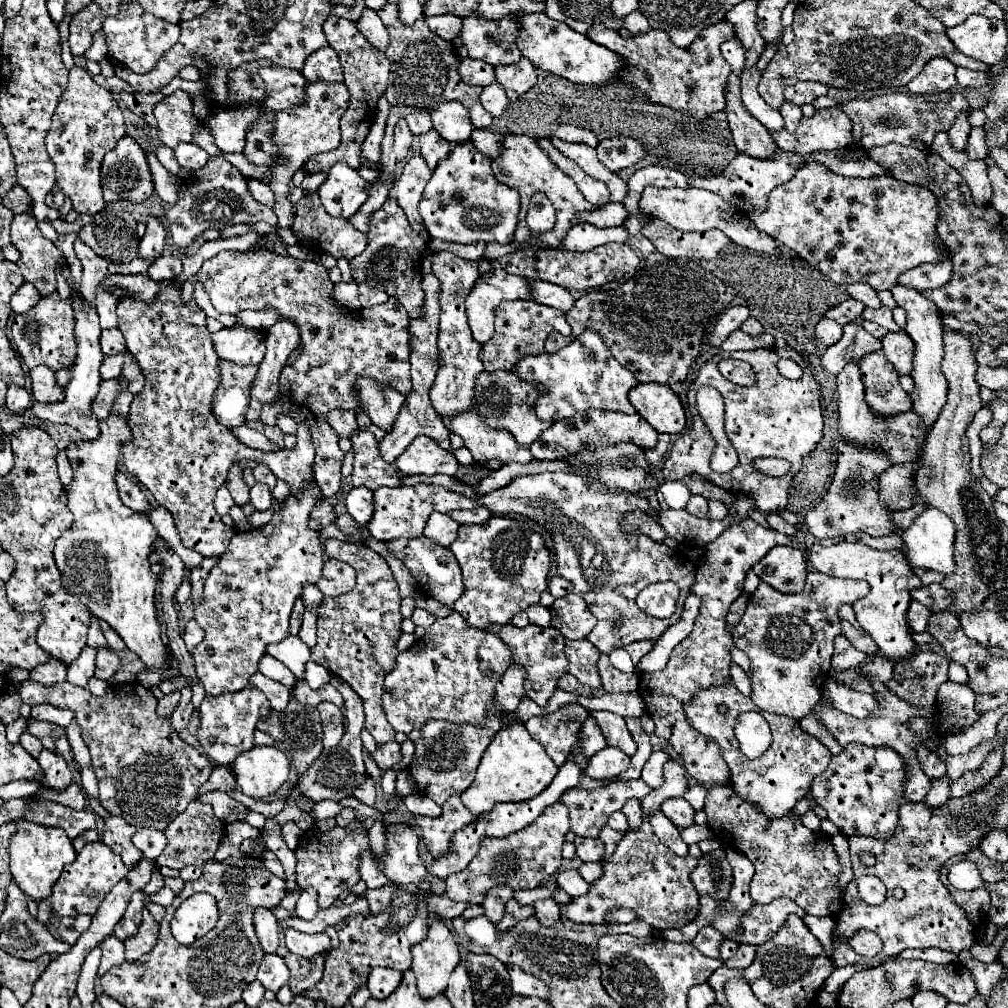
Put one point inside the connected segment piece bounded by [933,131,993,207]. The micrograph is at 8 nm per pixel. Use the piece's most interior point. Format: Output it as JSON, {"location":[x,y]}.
{"location":[975,172]}

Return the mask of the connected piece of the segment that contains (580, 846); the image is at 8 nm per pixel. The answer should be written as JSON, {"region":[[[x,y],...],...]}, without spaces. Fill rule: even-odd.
{"region":[[[575,837],[573,841],[577,849],[577,857],[581,861],[599,861],[603,857],[603,841],[601,839],[585,839],[585,837]]]}

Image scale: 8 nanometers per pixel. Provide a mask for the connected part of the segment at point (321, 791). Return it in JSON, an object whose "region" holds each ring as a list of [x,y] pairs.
{"region":[[[337,675],[331,677],[329,681],[343,697],[343,715],[345,715],[345,733],[343,739],[339,741],[337,747],[333,749],[323,749],[323,753],[319,755],[319,759],[315,759],[315,763],[311,763],[311,767],[307,767],[307,771],[301,775],[301,779],[297,779],[293,783],[293,789],[297,789],[301,795],[305,795],[311,801],[339,801],[347,795],[351,795],[351,791],[361,785],[361,781],[365,779],[365,763],[363,763],[363,745],[361,745],[361,729],[363,729],[363,707],[361,707],[361,699],[355,695],[355,691]]]}

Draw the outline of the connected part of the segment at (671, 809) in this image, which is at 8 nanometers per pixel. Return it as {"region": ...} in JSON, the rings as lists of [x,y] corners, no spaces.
{"region":[[[683,797],[663,801],[661,811],[669,817],[669,821],[671,821],[675,827],[689,827],[689,825],[693,825],[693,815],[695,815],[695,811],[693,811],[693,807],[691,807]]]}

